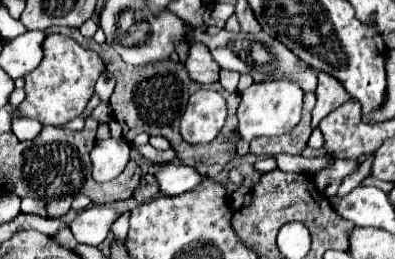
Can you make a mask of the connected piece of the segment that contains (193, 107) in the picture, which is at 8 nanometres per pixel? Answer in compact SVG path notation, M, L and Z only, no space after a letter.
M199 89L191 95L181 117L181 135L187 143L207 143L223 127L227 109L217 91Z

